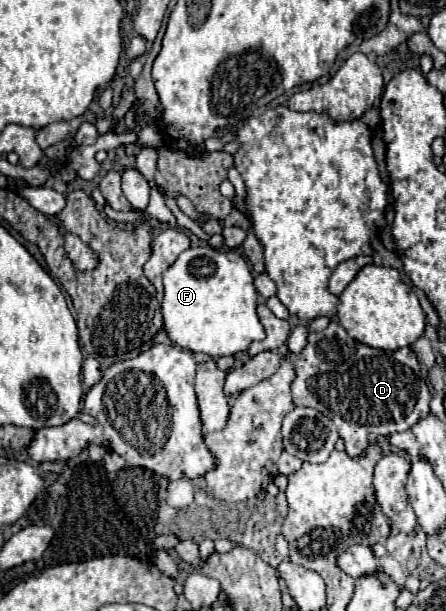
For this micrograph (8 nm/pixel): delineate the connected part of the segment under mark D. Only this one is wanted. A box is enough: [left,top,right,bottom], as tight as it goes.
[224,320,430,456]

